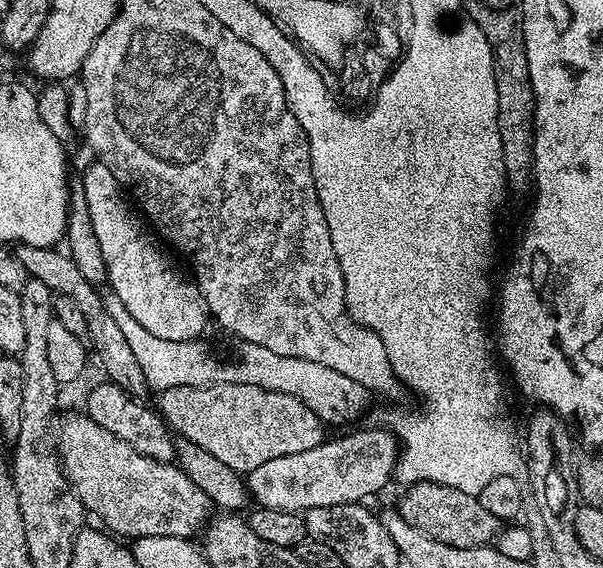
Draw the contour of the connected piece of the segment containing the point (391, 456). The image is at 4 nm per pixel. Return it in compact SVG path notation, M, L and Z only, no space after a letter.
M371 426L337 440L325 439L314 450L302 450L302 454L290 454L282 458L270 458L254 471L247 473L249 497L259 507L283 512L303 514L318 506L359 504L367 496L380 492L392 480L396 471L401 446L396 436L387 428Z

